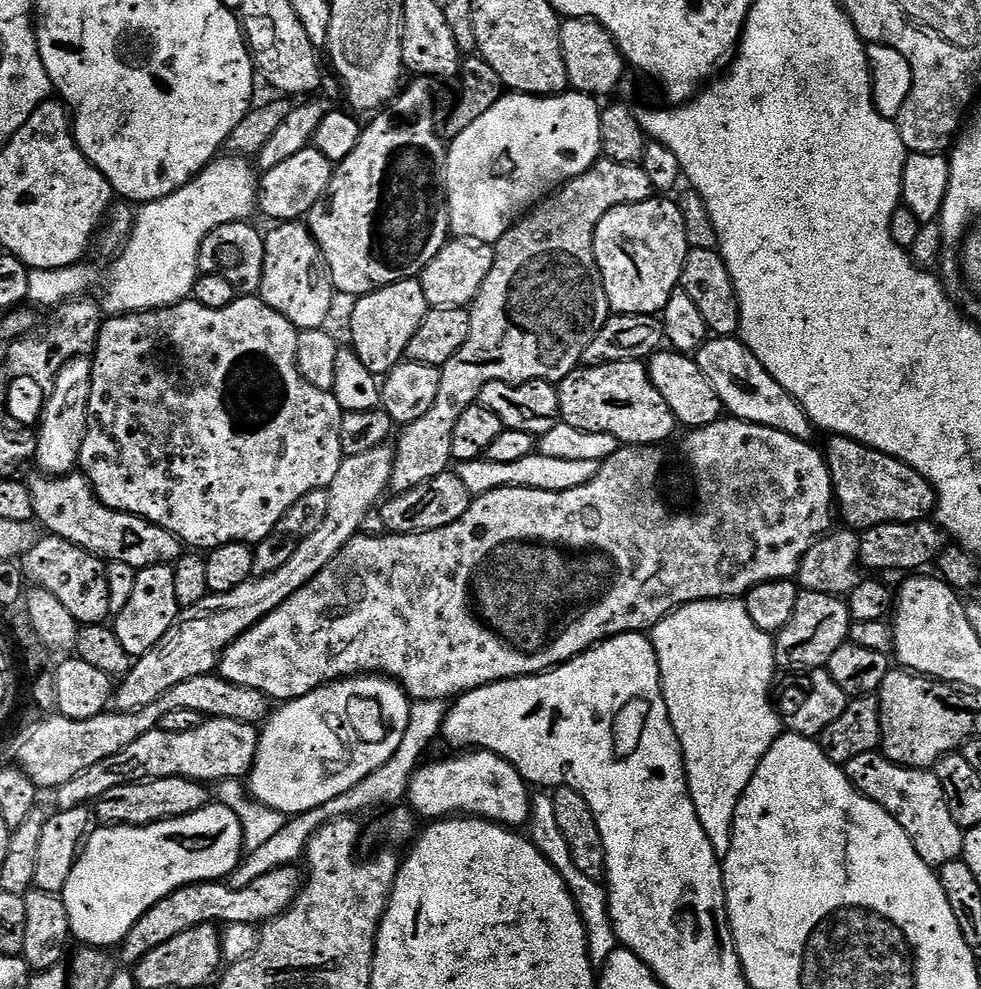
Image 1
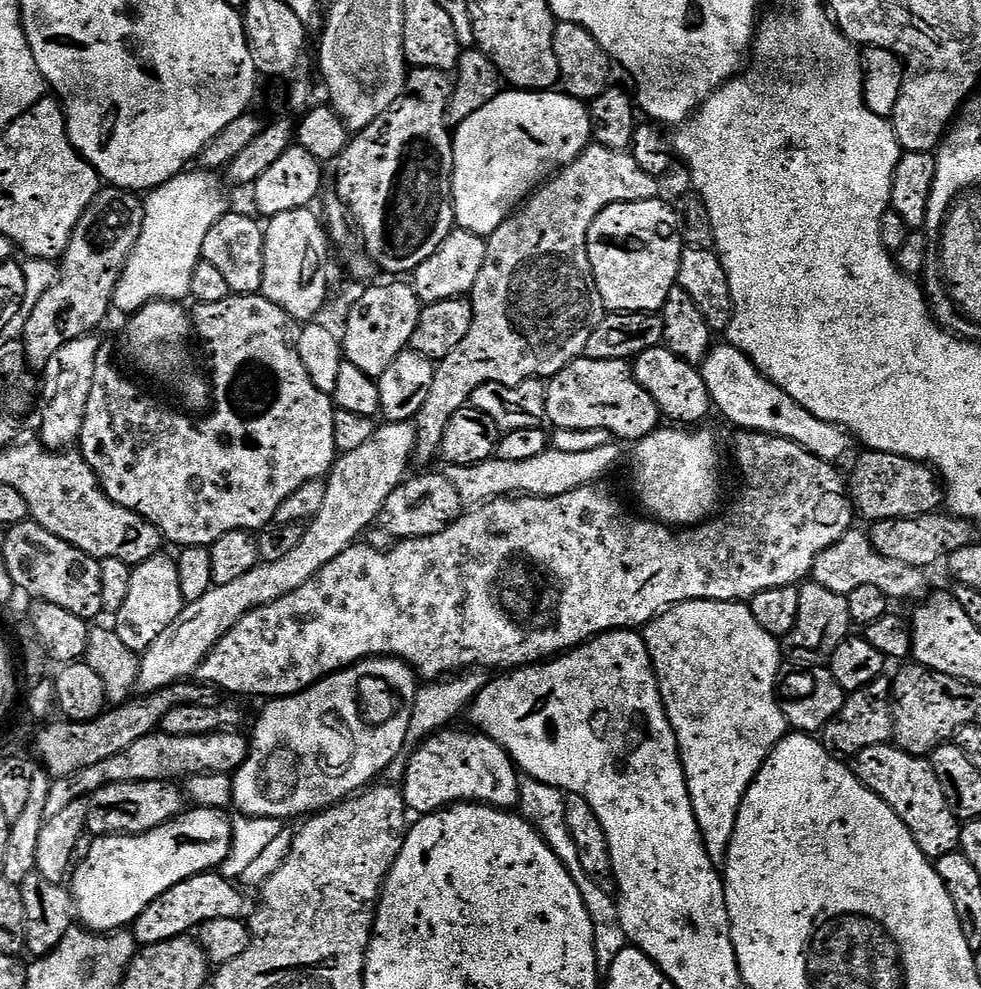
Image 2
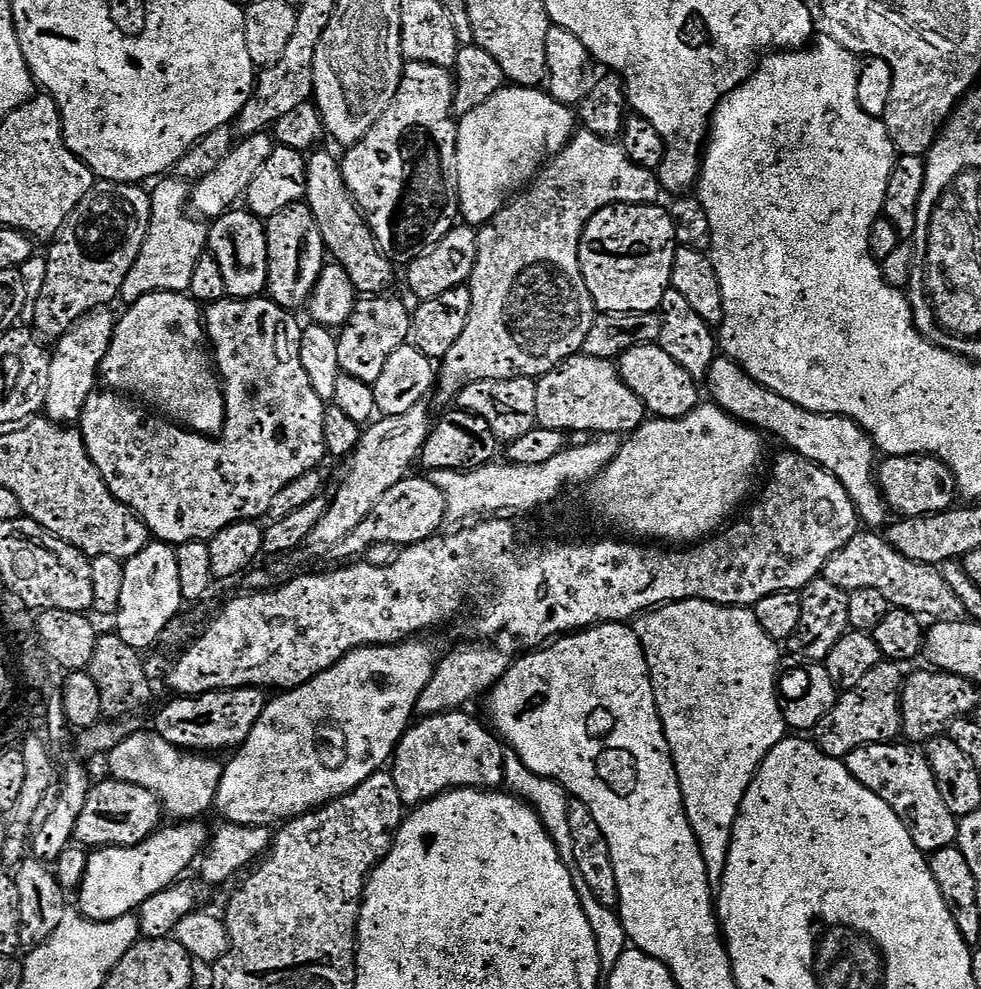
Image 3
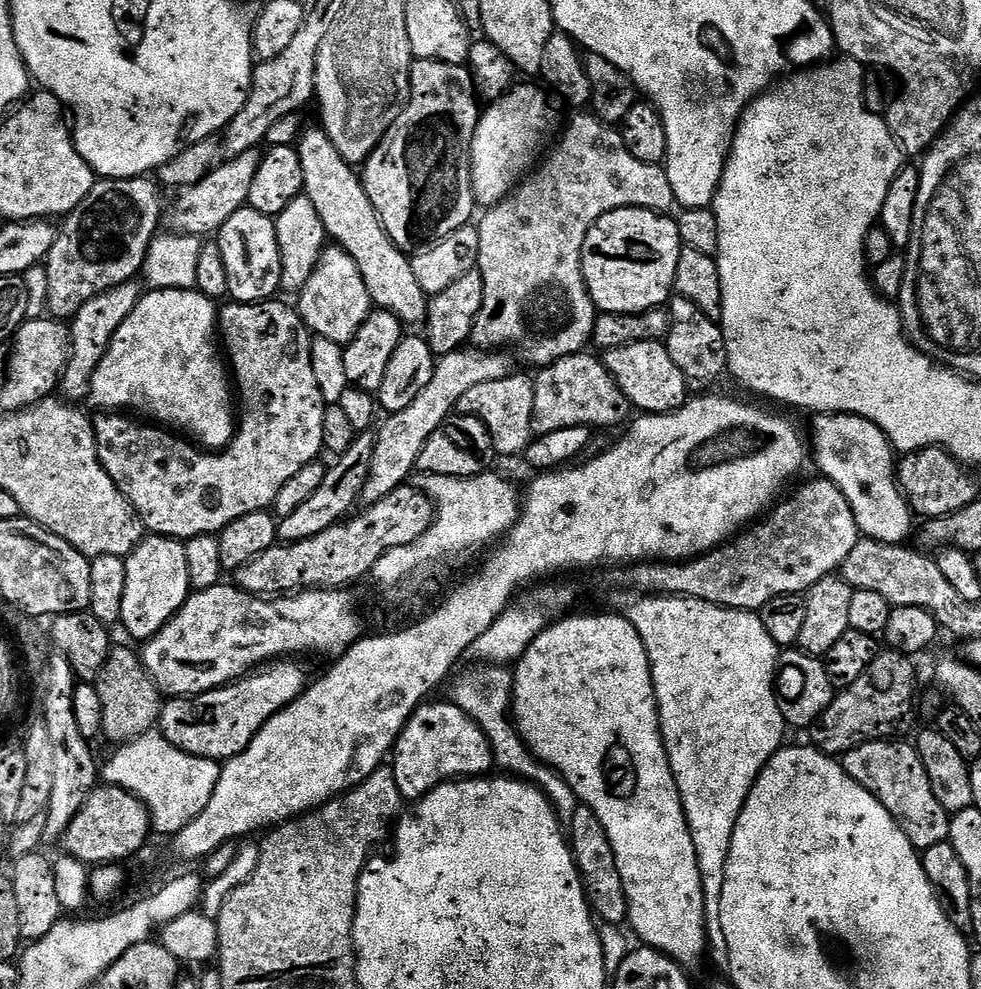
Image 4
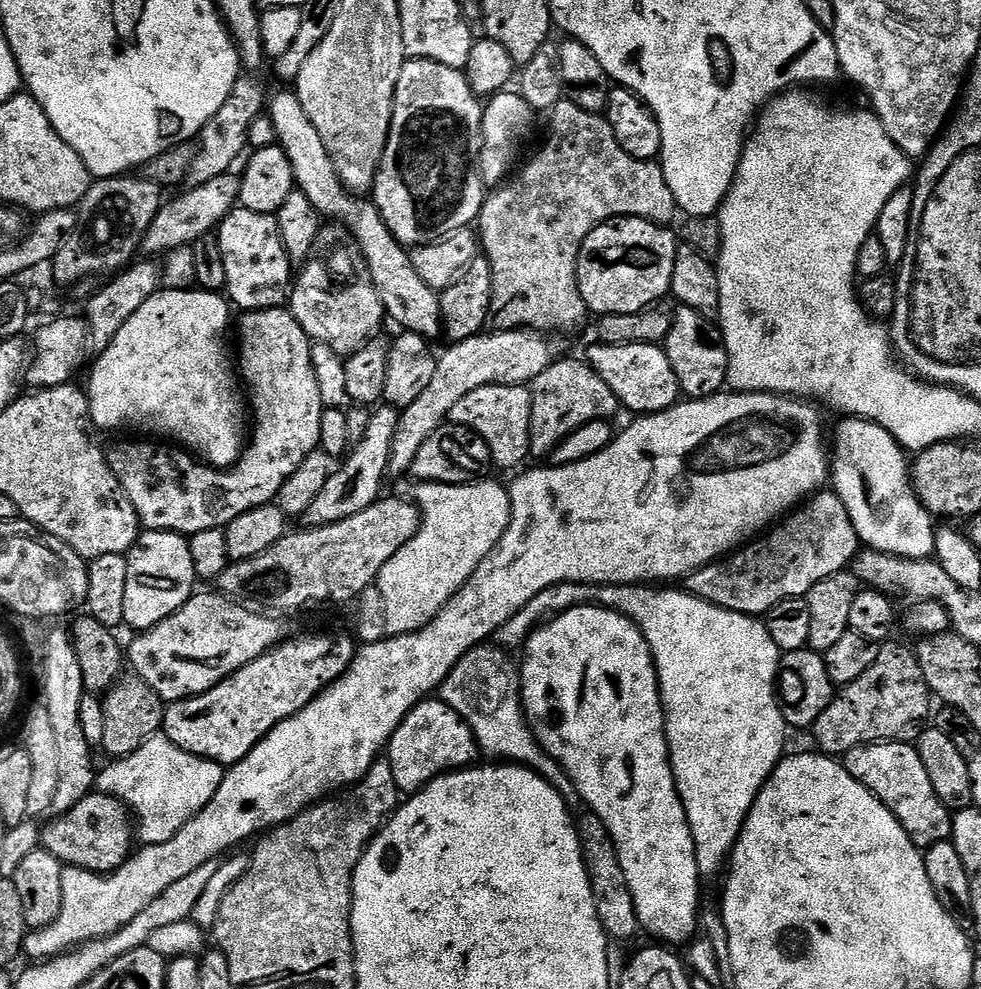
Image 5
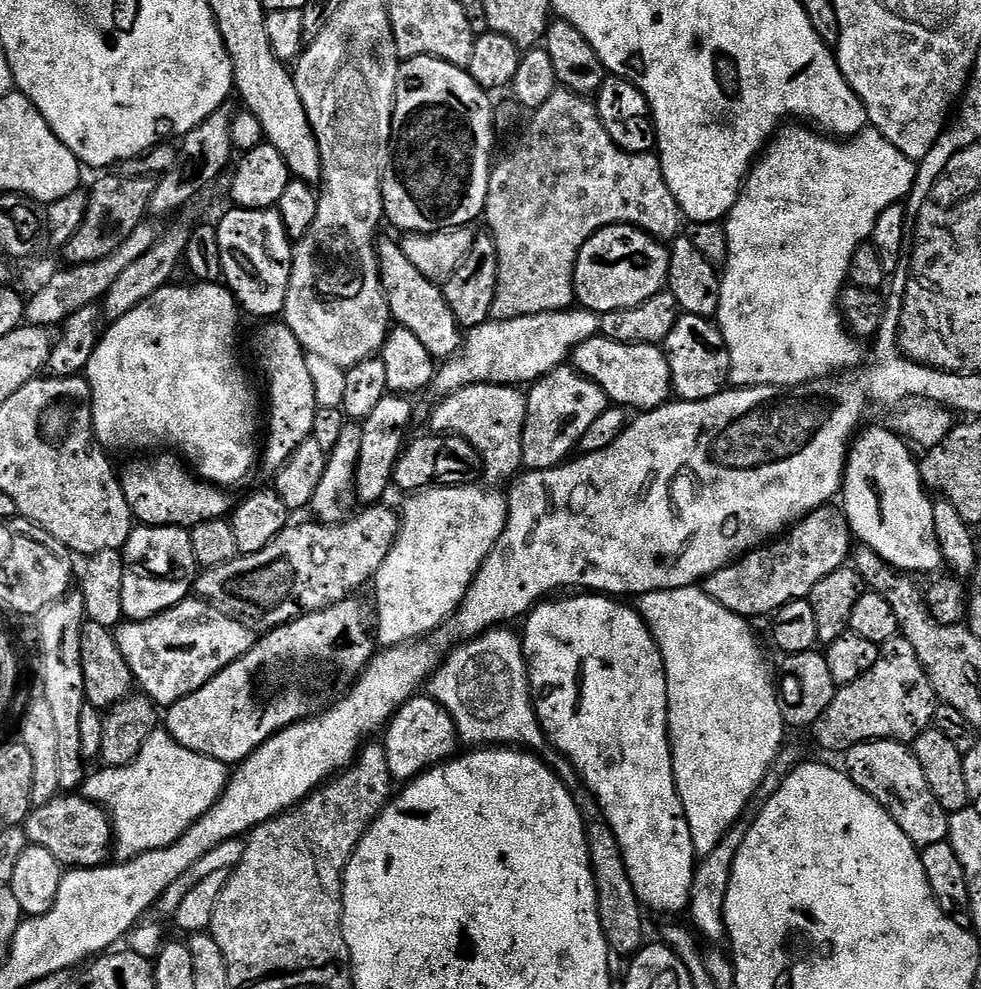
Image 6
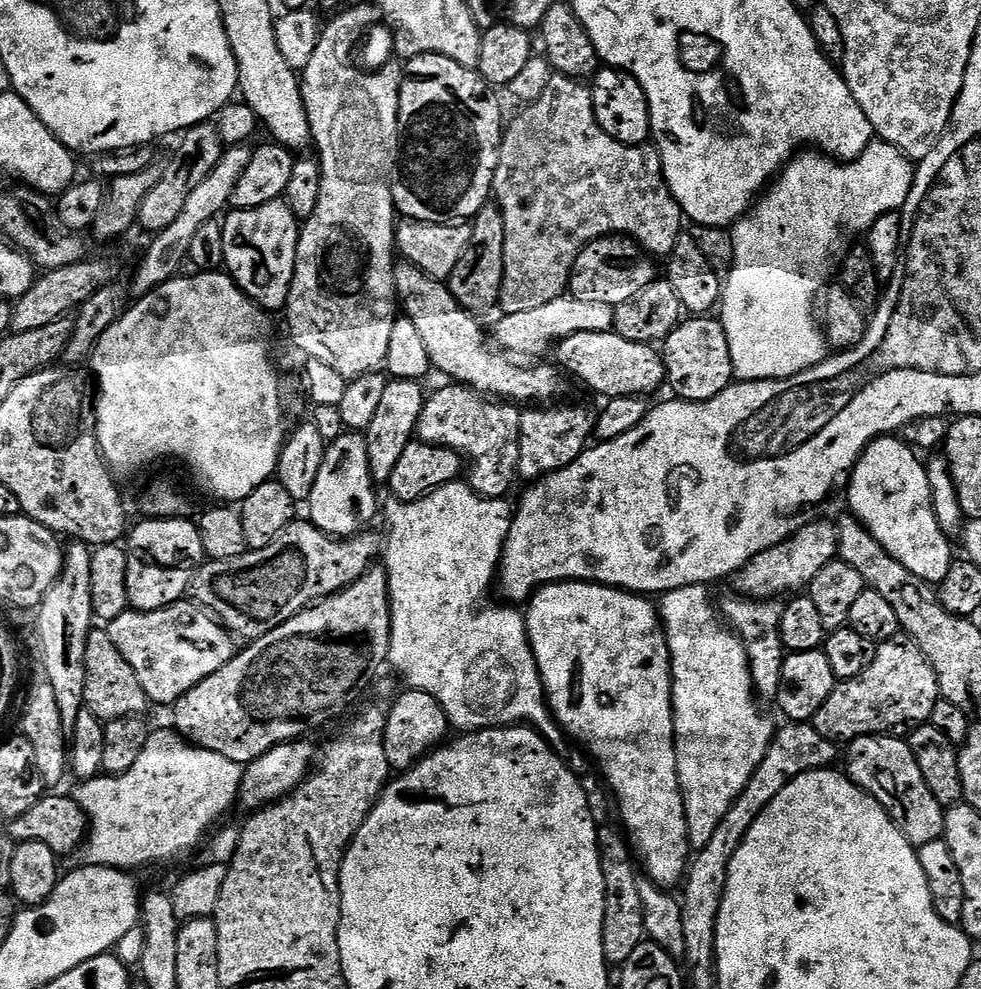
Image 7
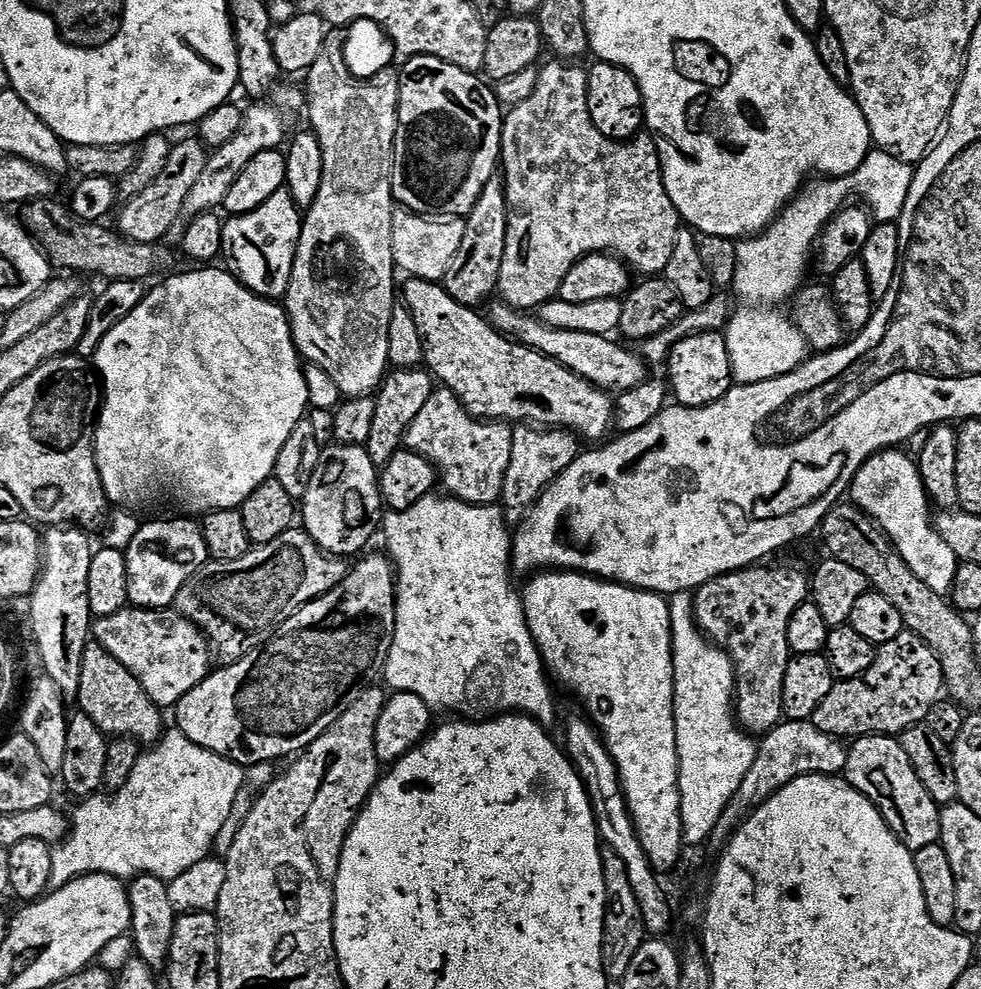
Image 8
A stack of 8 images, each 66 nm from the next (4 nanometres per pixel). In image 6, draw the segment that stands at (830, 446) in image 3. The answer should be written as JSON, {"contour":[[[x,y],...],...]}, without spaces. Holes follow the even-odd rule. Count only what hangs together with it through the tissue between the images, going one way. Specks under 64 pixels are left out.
{"contour":[[[891,427],[866,428],[853,439],[848,450],[848,459],[844,465],[842,511],[848,520],[851,535],[857,541],[860,539],[859,543],[863,547],[874,550],[874,554],[882,557],[885,564],[901,573],[932,572],[936,567],[941,567],[942,561],[938,546],[938,534],[934,534],[933,501],[928,500],[929,493],[920,476],[917,457],[912,457],[911,450],[913,451],[913,449],[897,436]]]}

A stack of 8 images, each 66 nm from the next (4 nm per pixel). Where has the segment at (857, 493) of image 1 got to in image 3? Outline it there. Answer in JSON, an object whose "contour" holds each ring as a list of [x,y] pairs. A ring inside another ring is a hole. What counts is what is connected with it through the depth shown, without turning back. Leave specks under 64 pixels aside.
{"contour":[[[884,456],[878,464],[878,483],[889,509],[901,517],[938,514],[958,500],[954,474],[937,456]]]}

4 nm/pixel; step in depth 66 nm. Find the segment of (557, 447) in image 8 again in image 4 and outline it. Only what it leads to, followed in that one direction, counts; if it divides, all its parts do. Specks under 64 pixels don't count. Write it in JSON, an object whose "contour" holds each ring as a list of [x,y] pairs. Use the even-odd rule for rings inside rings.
{"contour":[[[587,351],[576,352],[537,371],[540,373],[534,376],[532,419],[532,430],[537,437],[579,424],[589,425],[596,430],[612,428],[615,424],[623,425],[629,419],[630,405],[626,394],[622,394],[618,382],[614,382],[614,378],[608,373],[603,359],[599,355],[588,355]]]}

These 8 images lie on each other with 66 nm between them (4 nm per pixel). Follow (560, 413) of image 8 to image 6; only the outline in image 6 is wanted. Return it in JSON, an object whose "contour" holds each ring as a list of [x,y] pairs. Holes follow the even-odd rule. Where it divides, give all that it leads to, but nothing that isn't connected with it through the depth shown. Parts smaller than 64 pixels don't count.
{"contour":[[[381,239],[378,251],[380,281],[388,299],[388,309],[392,312],[393,321],[399,327],[418,334],[418,342],[422,342],[422,346],[426,346],[426,350],[430,350],[430,354],[437,361],[443,362],[448,357],[457,355],[462,348],[462,329],[446,302],[441,285],[423,276],[413,266],[395,239]]]}

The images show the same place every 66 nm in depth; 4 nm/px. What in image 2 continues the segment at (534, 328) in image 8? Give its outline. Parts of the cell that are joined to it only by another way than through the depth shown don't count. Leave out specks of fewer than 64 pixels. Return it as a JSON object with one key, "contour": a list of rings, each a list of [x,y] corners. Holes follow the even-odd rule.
{"contour":[[[666,347],[651,348],[641,356],[637,356],[632,364],[632,374],[654,398],[661,413],[668,416],[669,421],[680,426],[700,426],[708,415],[713,415],[714,405],[710,398],[710,390],[704,381],[704,373],[695,364],[687,364],[678,354]]]}

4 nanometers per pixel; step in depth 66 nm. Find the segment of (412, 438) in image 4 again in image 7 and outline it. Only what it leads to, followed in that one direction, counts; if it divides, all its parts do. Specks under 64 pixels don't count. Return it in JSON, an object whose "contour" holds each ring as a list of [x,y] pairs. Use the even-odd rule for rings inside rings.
{"contour":[[[565,294],[554,302],[547,303],[546,306],[540,306],[538,310],[526,310],[522,314],[504,314],[499,318],[500,329],[496,332],[497,345],[495,344],[497,349],[516,358],[524,358],[520,356],[544,358],[547,357],[544,355],[547,352],[549,355],[561,340],[569,340],[572,336],[582,334],[612,331],[614,308],[610,304],[578,302],[571,294]]]}

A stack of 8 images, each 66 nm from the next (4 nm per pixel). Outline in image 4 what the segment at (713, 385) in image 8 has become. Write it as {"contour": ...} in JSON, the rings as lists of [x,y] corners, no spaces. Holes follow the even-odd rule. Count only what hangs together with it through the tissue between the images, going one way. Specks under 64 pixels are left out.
{"contour":[[[673,295],[670,300],[670,311],[672,325],[666,337],[666,347],[670,358],[674,358],[674,366],[678,366],[678,370],[682,370],[691,391],[696,394],[703,393],[705,390],[711,389],[708,387],[720,375],[728,372],[724,329],[702,310],[698,310],[698,306],[694,306],[694,302],[690,302],[685,296]]]}

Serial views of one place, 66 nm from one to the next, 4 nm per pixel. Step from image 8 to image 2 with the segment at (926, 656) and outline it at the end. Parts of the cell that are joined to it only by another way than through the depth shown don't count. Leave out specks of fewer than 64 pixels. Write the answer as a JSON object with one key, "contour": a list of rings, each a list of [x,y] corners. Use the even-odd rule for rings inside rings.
{"contour":[[[887,675],[879,676],[870,686],[847,693],[842,710],[826,722],[822,743],[827,752],[837,758],[851,758],[870,746],[889,743],[894,736],[894,697],[892,680]]]}

